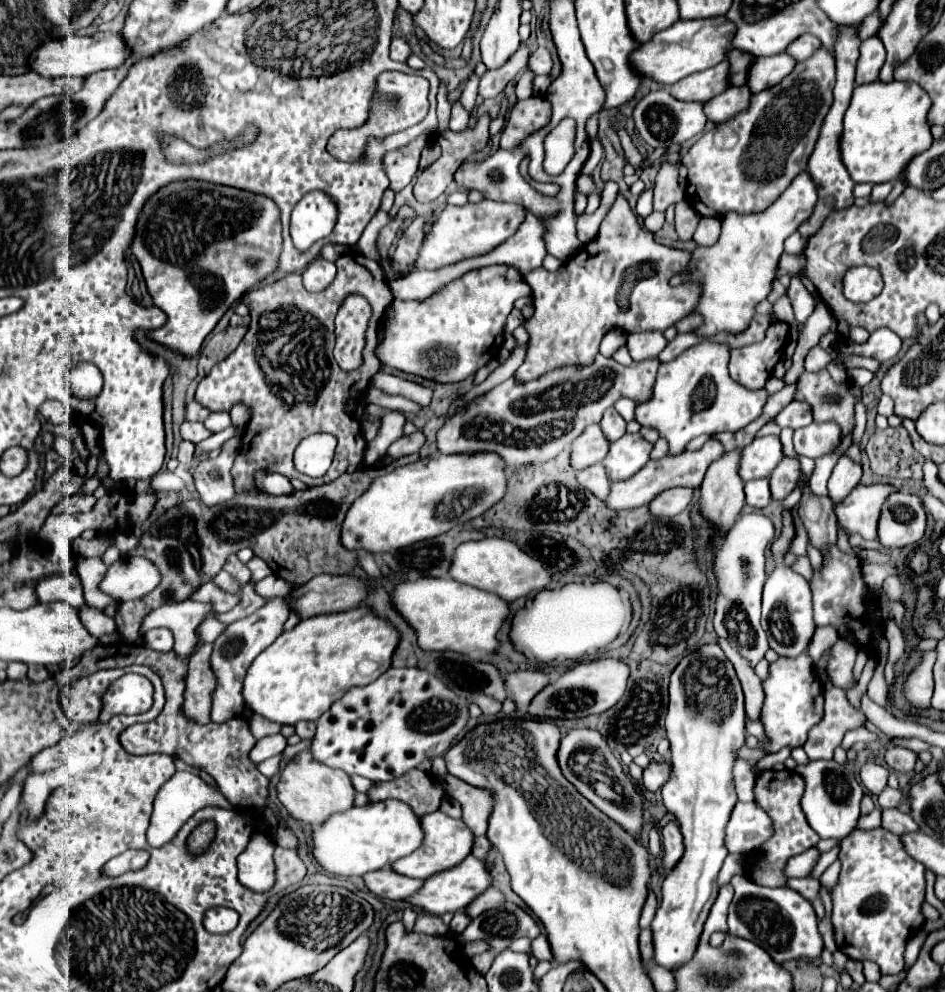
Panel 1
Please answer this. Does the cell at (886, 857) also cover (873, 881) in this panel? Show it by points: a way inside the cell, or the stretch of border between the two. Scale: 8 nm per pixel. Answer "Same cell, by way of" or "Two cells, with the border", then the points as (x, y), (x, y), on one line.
Same cell, by way of (886, 872)

